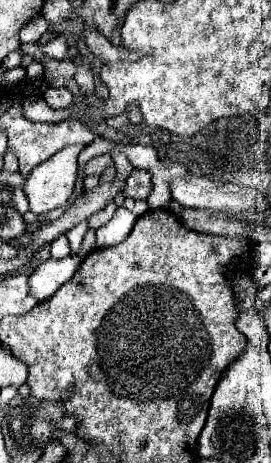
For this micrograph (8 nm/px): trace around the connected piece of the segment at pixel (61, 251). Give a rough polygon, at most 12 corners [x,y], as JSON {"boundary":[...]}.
{"boundary":[[66,235],[52,241],[50,253],[54,259],[70,255]]}

